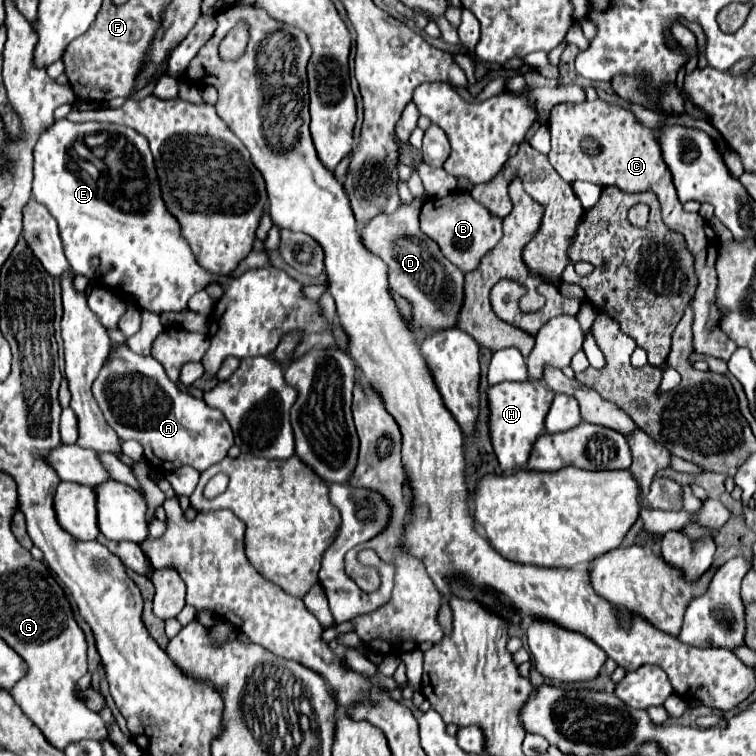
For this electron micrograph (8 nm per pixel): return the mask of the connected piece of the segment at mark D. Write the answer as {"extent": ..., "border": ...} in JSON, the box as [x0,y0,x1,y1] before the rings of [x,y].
{"extent":[366,199,464,335],"border":[[[414,199],[410,207],[400,205],[394,215],[378,215],[372,219],[372,223],[366,227],[366,247],[388,263],[390,287],[396,295],[404,297],[412,305],[414,327],[424,331],[424,335],[434,335],[438,331],[456,327],[464,301],[464,273],[442,255],[440,247],[428,239],[428,235],[420,231],[420,207],[422,203]]]}

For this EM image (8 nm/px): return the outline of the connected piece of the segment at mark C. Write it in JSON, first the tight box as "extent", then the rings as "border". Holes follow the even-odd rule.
{"extent":[548,99,736,361],"border":[[[596,99],[592,103],[560,103],[550,113],[550,133],[552,133],[552,149],[548,153],[552,167],[558,171],[558,175],[564,181],[590,181],[598,185],[616,185],[622,191],[628,193],[640,193],[640,191],[654,191],[662,205],[662,221],[672,229],[684,235],[688,249],[692,251],[696,259],[696,275],[700,279],[692,307],[694,307],[694,349],[698,355],[710,355],[722,361],[728,361],[730,355],[736,351],[736,343],[720,329],[720,325],[714,325],[708,331],[708,317],[710,307],[718,305],[716,299],[716,257],[718,257],[718,237],[710,229],[710,239],[706,235],[708,223],[698,213],[686,213],[682,209],[682,203],[676,195],[676,187],[672,183],[672,173],[668,165],[662,159],[662,149],[658,141],[658,131],[644,127],[638,117],[614,103],[606,103],[602,99]],[[584,135],[592,135],[600,141],[602,153],[596,157],[584,155],[580,151],[580,139]],[[710,245],[710,253],[708,253]]]}

